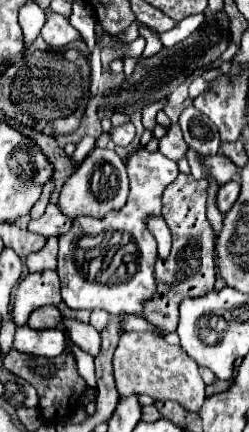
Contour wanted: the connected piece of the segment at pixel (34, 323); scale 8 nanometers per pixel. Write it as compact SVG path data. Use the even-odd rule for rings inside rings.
M41 306L35 310L27 322L29 328L33 330L47 330L47 328L57 328L61 324L61 312L57 306Z

